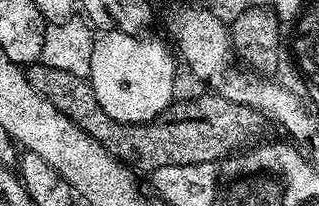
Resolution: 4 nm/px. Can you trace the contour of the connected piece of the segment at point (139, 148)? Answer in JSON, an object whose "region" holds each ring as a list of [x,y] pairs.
{"region":[[[31,64],[25,70],[29,84],[45,96],[77,128],[81,128],[93,140],[106,148],[108,154],[132,167],[144,166],[147,172],[166,166],[181,164],[205,164],[209,162],[209,92],[203,92],[192,102],[179,102],[167,107],[151,122],[118,122],[101,108],[87,78],[73,76],[73,72],[61,72],[61,68],[49,68],[42,64]]]}

